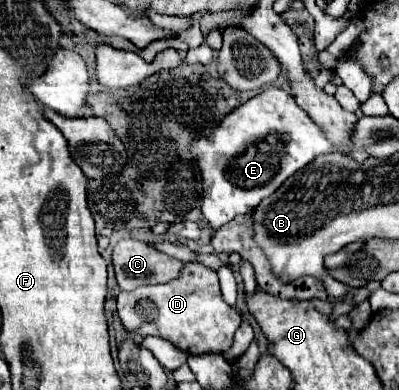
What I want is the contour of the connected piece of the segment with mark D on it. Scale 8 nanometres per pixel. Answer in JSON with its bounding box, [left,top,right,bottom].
[118,263,242,355]

